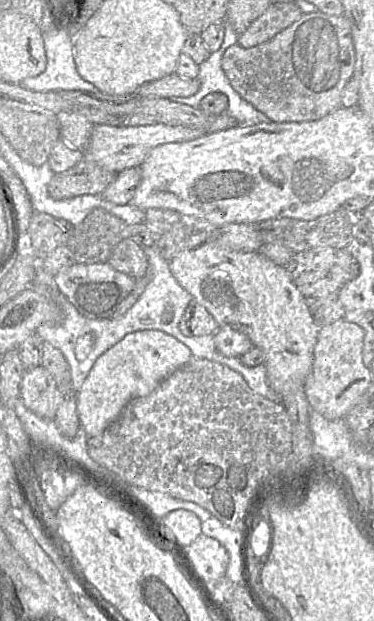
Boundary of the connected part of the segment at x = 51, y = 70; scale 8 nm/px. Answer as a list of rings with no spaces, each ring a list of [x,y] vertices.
[[[56,25],[51,31],[42,32],[47,66],[43,73],[36,77],[26,78],[21,85],[33,92],[49,91],[88,91],[92,94],[104,95],[92,83],[86,81],[77,71],[74,60],[74,45],[69,31],[58,28]]]

